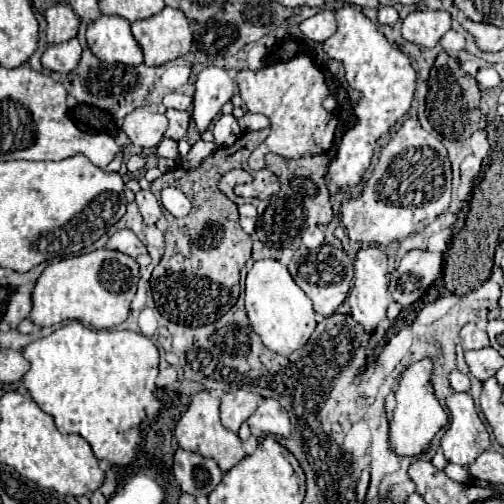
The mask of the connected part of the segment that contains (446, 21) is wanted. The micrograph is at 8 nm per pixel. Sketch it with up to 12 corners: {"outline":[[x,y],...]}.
{"outline":[[414,11],[402,37],[434,47],[452,27],[448,11]]}

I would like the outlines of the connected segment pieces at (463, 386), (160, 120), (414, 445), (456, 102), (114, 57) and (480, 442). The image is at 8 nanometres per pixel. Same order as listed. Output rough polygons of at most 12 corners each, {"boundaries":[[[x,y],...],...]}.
{"boundaries":[[[458,369],[450,373],[454,391],[470,391],[470,379]],[[148,107],[134,109],[122,129],[144,149],[162,141],[168,119]],[[432,359],[402,371],[388,423],[392,453],[418,457],[448,423]],[[440,53],[426,109],[446,139],[480,127],[480,87]],[[102,15],[86,31],[102,61],[140,65],[130,21]],[[452,393],[442,437],[450,463],[468,467],[490,447],[470,393]]]}

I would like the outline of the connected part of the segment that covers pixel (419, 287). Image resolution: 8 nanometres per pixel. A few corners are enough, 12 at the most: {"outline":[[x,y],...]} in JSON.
{"outline":[[412,249],[390,275],[404,307],[442,273],[442,253]]}

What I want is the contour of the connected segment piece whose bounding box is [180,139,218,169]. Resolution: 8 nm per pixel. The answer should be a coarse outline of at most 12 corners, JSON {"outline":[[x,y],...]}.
{"outline":[[198,139],[190,153],[180,161],[184,169],[200,165],[218,147]]}

